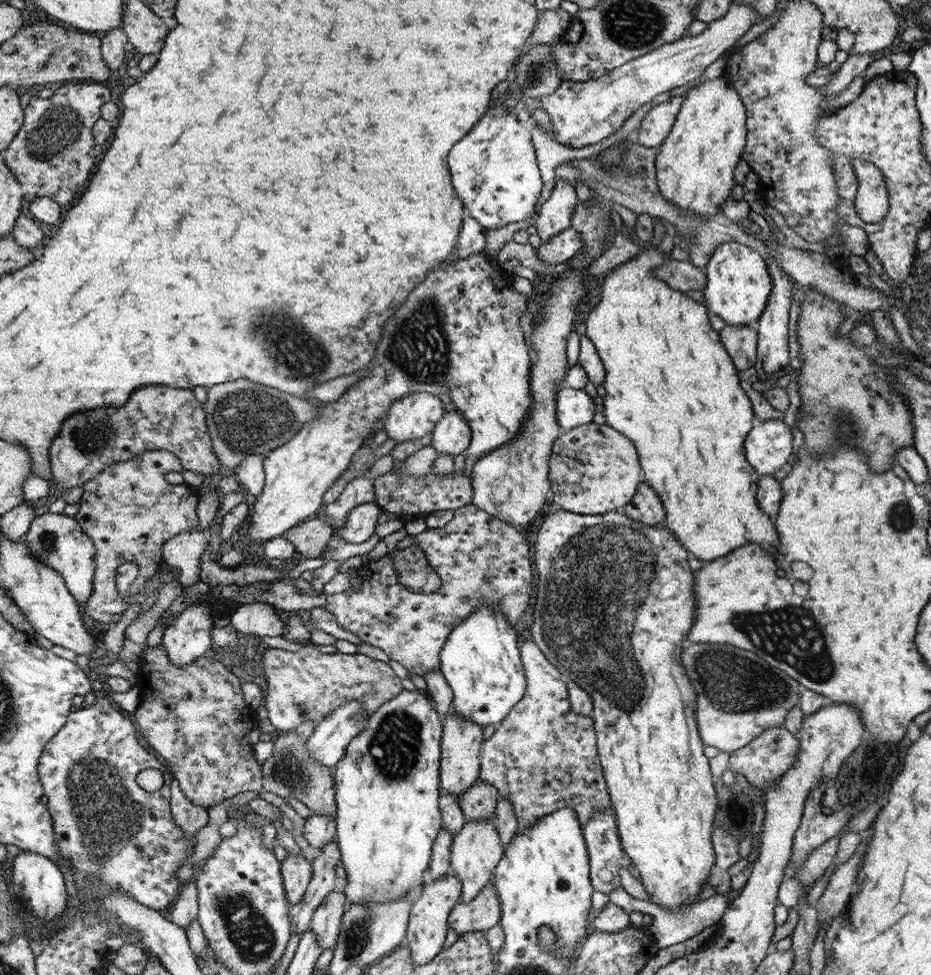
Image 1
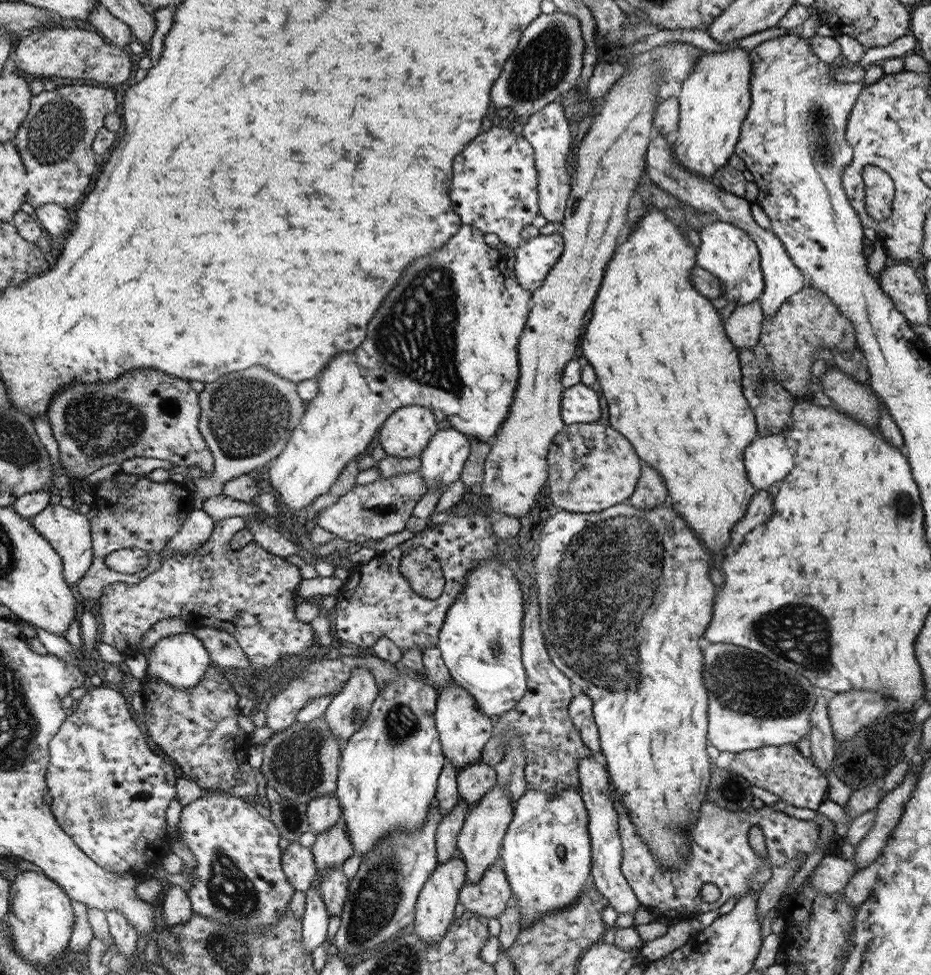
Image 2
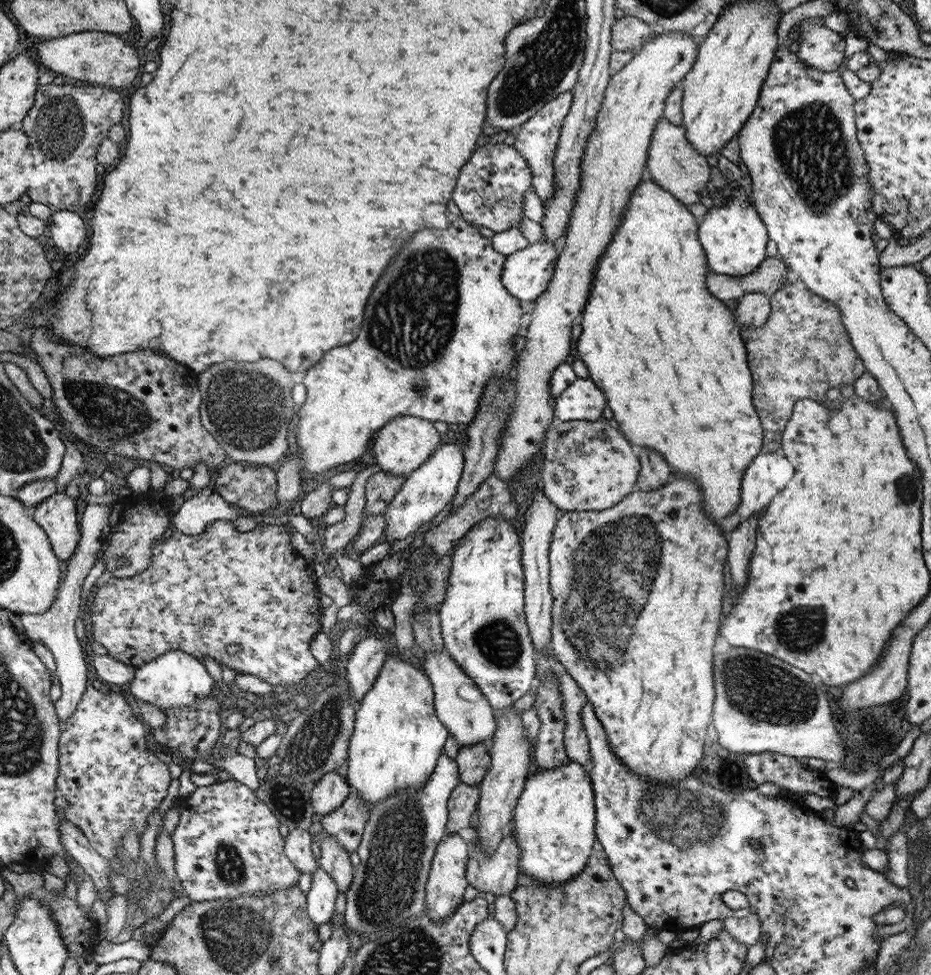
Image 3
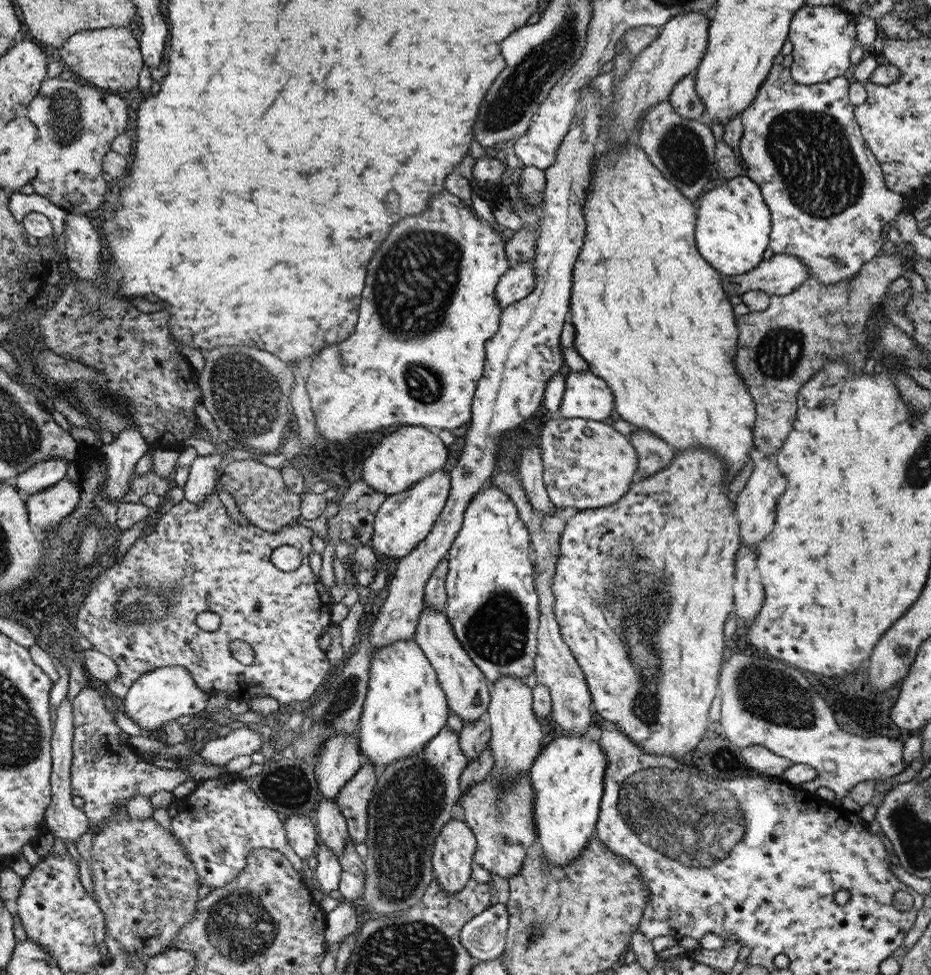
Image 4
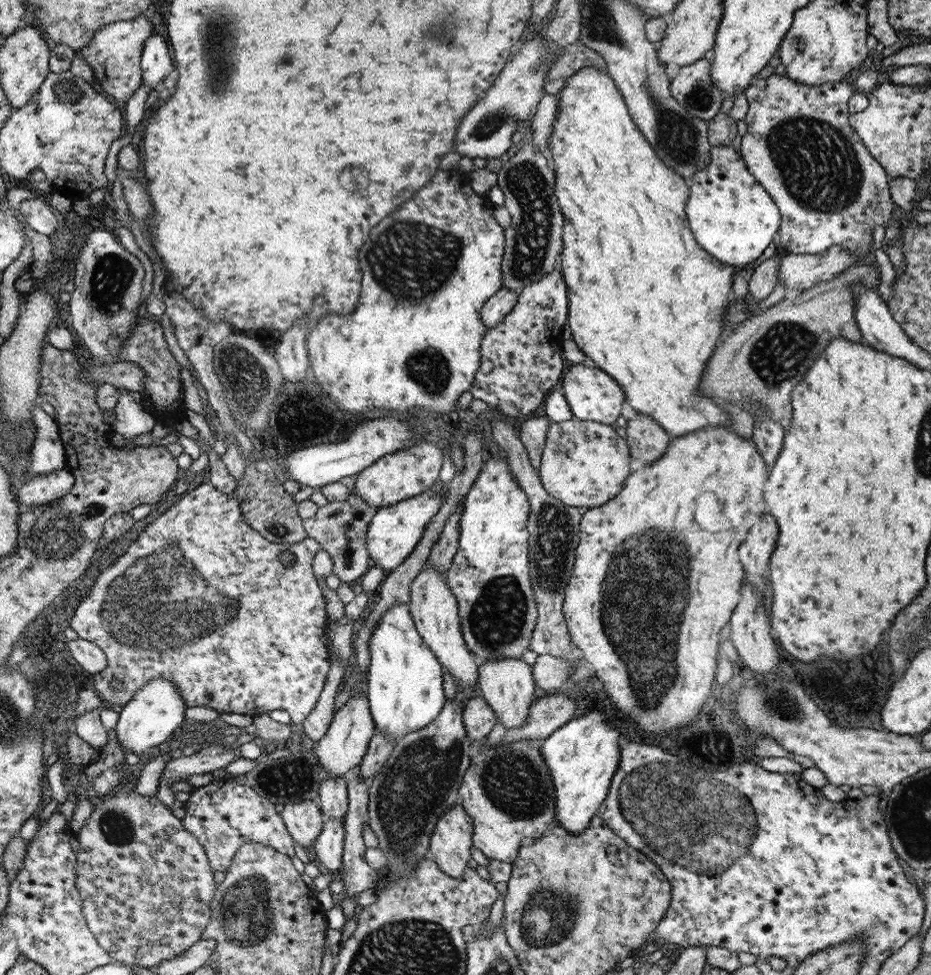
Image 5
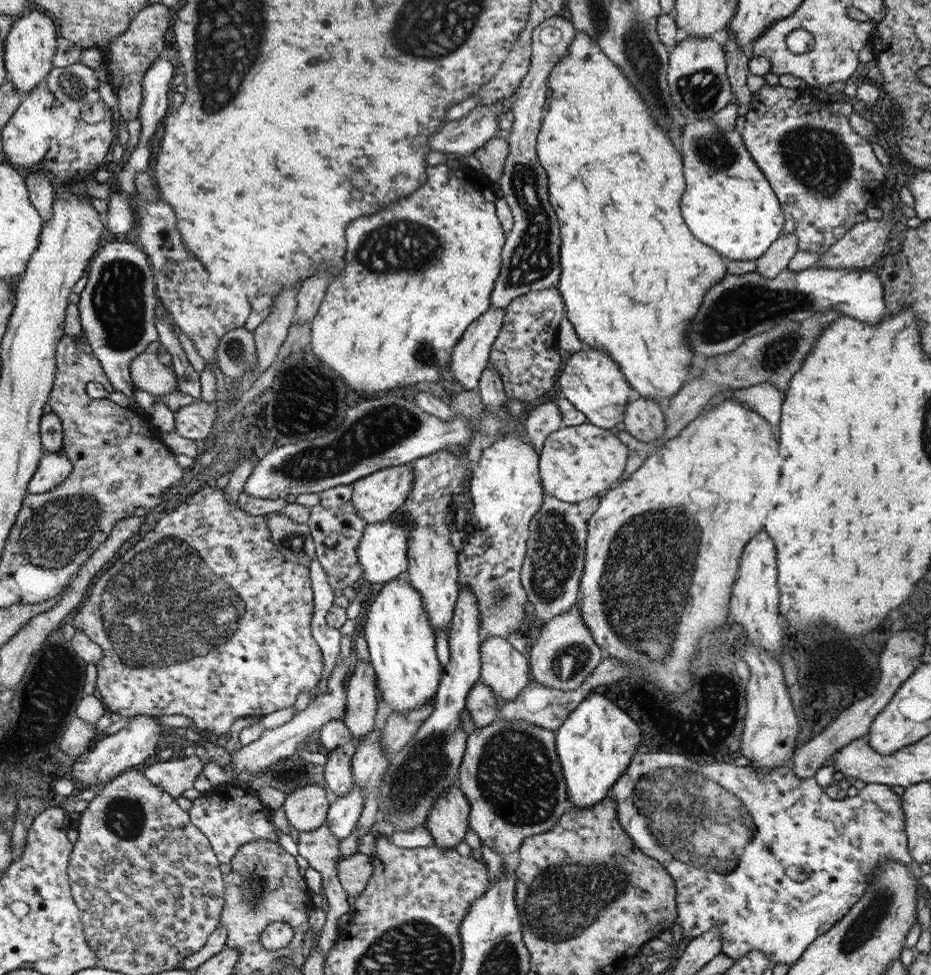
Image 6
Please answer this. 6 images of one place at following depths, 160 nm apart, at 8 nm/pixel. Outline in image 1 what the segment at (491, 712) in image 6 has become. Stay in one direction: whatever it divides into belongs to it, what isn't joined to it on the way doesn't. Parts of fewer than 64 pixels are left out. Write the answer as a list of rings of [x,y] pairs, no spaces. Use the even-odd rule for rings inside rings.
[[[478,780],[470,790],[460,794],[458,800],[466,821],[484,822],[484,819],[494,818],[497,812],[499,791]]]

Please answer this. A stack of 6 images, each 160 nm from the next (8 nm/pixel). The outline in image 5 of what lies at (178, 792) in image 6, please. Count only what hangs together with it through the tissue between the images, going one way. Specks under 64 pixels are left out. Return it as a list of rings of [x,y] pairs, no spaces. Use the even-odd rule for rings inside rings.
[[[224,742],[219,745],[203,747],[190,756],[173,754],[166,763],[164,774],[161,775],[156,798],[164,806],[170,808],[176,799],[172,784],[192,775],[209,774],[219,768],[226,768],[235,760],[236,754],[233,751],[233,746]]]

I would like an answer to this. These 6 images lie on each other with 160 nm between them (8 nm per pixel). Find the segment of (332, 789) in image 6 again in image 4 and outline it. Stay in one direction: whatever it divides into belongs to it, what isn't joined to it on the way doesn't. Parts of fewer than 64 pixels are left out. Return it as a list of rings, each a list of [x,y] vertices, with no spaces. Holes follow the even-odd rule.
[[[336,799],[334,801],[320,800],[312,815],[316,823],[320,844],[328,846],[340,858],[341,852],[346,848],[346,840],[348,840],[349,834],[346,819],[340,812]]]

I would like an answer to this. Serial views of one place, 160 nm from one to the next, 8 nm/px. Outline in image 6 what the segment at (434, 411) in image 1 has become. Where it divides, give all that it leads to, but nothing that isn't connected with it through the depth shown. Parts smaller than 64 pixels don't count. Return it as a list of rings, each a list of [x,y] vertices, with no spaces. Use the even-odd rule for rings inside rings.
[[[412,462],[400,466],[392,466],[379,470],[378,473],[361,478],[354,482],[354,492],[351,494],[351,503],[354,505],[360,518],[367,524],[382,522],[394,514],[398,508],[402,508],[414,488],[415,471]]]

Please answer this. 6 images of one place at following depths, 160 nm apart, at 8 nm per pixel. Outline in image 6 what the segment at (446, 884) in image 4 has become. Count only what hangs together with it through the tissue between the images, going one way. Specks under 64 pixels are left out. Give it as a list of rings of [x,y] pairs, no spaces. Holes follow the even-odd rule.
[[[452,786],[436,802],[426,822],[436,848],[450,851],[464,840],[468,830],[468,812],[471,812],[470,800],[458,786]]]

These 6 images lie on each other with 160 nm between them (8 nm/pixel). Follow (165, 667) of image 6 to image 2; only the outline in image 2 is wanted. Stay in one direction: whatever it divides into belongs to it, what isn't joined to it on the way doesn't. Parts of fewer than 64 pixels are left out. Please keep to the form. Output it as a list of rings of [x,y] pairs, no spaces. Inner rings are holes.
[[[234,516],[225,518],[215,522],[213,533],[210,535],[210,538],[206,540],[206,542],[198,547],[194,552],[191,553],[181,553],[178,551],[177,553],[168,553],[165,555],[163,566],[160,570],[156,570],[155,574],[144,578],[142,581],[137,582],[136,584],[126,584],[120,583],[116,585],[108,585],[106,590],[104,590],[104,596],[102,596],[102,604],[100,607],[100,616],[102,617],[102,642],[106,644],[110,644],[110,646],[114,646],[124,654],[124,656],[134,656],[138,653],[138,648],[140,648],[140,644],[142,644],[142,638],[144,638],[144,634],[156,624],[156,622],[160,622],[163,618],[182,618],[184,622],[187,622],[189,628],[191,627],[204,627],[208,628],[220,628],[224,632],[229,632],[234,638],[237,638],[238,644],[243,648],[243,651],[247,654],[249,660],[249,666],[252,668],[257,668],[259,672],[262,672],[264,668],[268,667],[269,669],[274,667],[274,664],[278,664],[286,654],[290,654],[290,656],[302,656],[304,652],[312,646],[312,640],[314,640],[314,632],[312,632],[312,628],[310,628],[310,623],[305,623],[296,617],[294,613],[296,610],[296,597],[298,595],[298,590],[300,584],[300,580],[302,580],[302,576],[300,576],[300,570],[296,568],[295,565],[288,563],[284,557],[280,555],[272,554],[271,551],[266,550],[266,547],[252,540],[243,548],[239,550],[232,550],[230,547],[230,540],[232,540],[232,536],[236,534],[239,530],[242,530],[244,526],[246,526],[247,521],[246,518],[240,516]]]

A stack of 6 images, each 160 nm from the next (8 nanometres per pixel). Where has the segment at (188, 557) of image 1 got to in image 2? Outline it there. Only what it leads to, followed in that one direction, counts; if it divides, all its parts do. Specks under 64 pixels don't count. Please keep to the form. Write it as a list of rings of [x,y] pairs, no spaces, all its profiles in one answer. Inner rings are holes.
[[[204,509],[192,510],[183,528],[168,543],[168,553],[191,553],[201,547],[213,533],[215,521]]]

